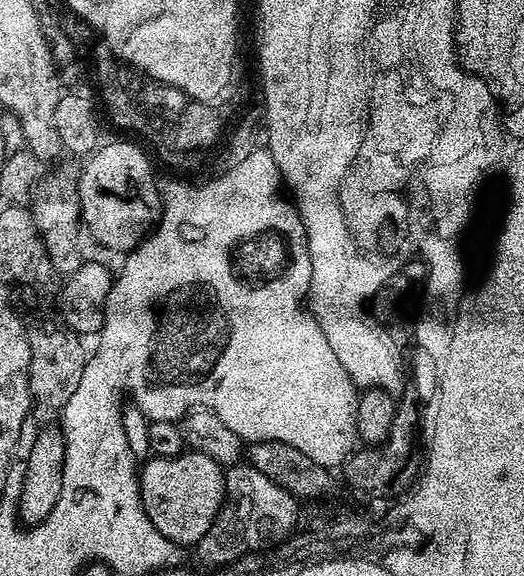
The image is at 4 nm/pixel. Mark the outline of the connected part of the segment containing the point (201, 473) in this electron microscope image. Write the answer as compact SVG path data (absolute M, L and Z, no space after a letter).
M185 450L174 457L153 455L138 472L142 506L150 522L170 542L199 544L224 505L224 474L225 469L214 458L201 452Z

